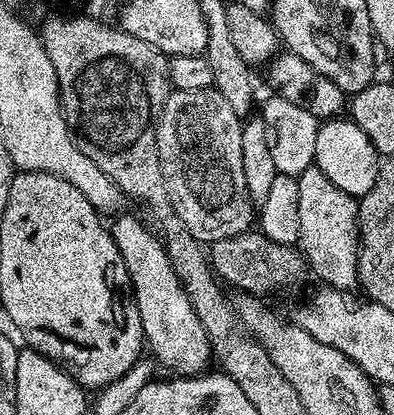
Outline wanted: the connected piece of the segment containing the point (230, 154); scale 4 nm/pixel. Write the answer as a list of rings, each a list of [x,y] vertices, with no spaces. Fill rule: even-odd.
[[[214,87],[168,92],[159,120],[155,124],[157,154],[169,202],[189,234],[193,234],[195,240],[207,246],[214,240],[228,240],[242,232],[252,231],[257,220],[257,208],[251,203],[251,195],[245,182],[245,162],[241,154],[243,126],[244,121]]]

